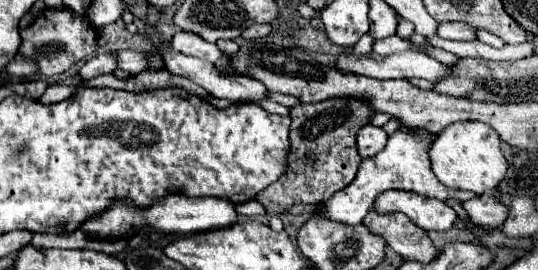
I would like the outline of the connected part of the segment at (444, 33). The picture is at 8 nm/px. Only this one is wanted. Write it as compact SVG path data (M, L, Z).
M444 22L438 26L438 34L448 40L476 40L476 28L462 22Z

